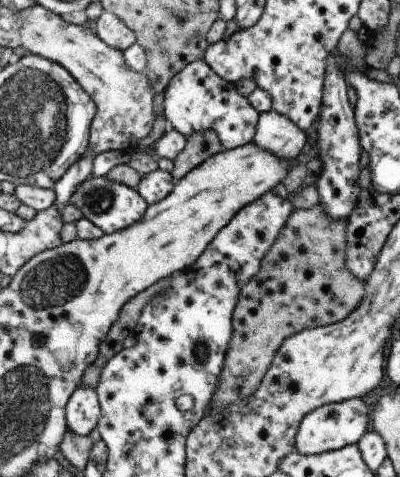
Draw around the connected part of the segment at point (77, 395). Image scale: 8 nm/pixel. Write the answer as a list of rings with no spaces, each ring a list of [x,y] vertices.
[[[79,386],[70,397],[65,408],[69,429],[77,435],[88,437],[97,427],[101,406],[94,389]]]

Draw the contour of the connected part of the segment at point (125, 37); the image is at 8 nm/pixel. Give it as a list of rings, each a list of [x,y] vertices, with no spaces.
[[[106,11],[96,19],[96,34],[108,46],[122,52],[137,42],[134,32],[116,15]]]

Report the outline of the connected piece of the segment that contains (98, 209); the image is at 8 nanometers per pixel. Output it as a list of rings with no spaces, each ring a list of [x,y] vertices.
[[[107,176],[83,180],[73,190],[70,204],[74,204],[82,212],[82,216],[93,222],[104,234],[124,230],[138,222],[149,205],[136,189],[110,180]]]

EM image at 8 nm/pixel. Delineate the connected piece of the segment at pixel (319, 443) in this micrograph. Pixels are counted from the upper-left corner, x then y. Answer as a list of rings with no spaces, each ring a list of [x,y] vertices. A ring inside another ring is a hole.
[[[362,397],[351,398],[339,403],[330,403],[311,410],[300,421],[295,436],[295,450],[301,455],[317,455],[335,451],[357,443],[370,428],[371,413]]]

